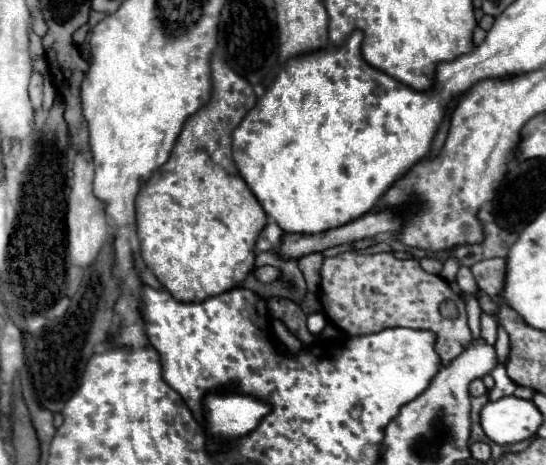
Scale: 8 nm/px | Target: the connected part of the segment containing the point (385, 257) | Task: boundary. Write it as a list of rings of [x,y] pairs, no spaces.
[[[341,252],[333,258],[325,258],[321,268],[319,300],[325,316],[349,336],[371,334],[395,326],[433,332],[435,352],[441,358],[441,366],[447,366],[461,356],[473,340],[467,326],[465,304],[461,298],[457,304],[457,294],[449,284],[441,276],[425,272],[419,266],[419,260],[399,260],[393,252],[369,256]]]

